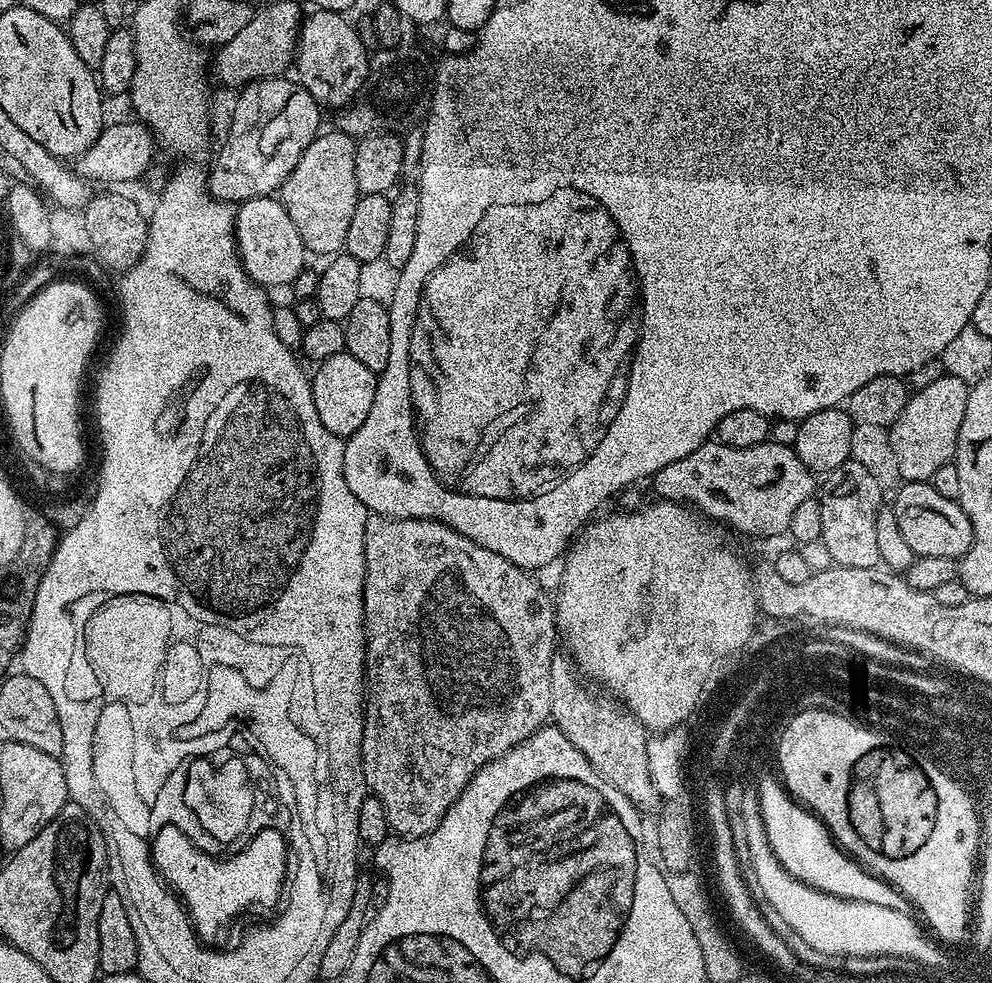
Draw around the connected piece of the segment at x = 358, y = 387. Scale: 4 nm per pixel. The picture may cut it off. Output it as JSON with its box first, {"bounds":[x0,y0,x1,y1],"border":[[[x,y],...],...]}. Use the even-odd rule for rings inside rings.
{"bounds":[311,351,377,438],"border":[[[348,351],[334,354],[334,358],[319,361],[320,368],[311,373],[312,397],[314,410],[318,410],[318,418],[322,418],[322,426],[330,430],[330,434],[347,438],[354,435],[358,426],[366,422],[366,414],[370,414],[370,405],[374,402],[377,373],[366,370],[358,358],[354,358]]]}

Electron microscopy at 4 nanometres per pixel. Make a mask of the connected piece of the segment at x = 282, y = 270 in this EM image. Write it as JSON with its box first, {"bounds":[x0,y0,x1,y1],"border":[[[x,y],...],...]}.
{"bounds":[236,195,306,290],"border":[[[275,195],[246,200],[236,208],[236,251],[240,253],[244,273],[265,290],[280,288],[283,284],[284,287],[290,286],[306,268],[306,249],[302,242],[302,234],[298,234],[298,226],[290,222],[290,214],[286,214],[284,205]]]}

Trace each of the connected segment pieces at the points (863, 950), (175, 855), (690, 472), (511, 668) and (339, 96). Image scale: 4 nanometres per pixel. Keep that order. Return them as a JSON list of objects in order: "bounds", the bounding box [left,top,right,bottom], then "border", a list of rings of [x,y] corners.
[{"bounds":[744,802,933,959],"border":[[[750,802],[744,808],[747,817],[748,840],[750,845],[751,861],[754,862],[755,874],[762,886],[767,900],[778,909],[782,918],[790,922],[799,936],[814,946],[814,950],[822,950],[822,954],[871,954],[874,952],[905,953],[929,959],[933,950],[920,937],[913,927],[913,917],[906,912],[890,910],[885,904],[862,902],[861,900],[843,900],[811,888],[794,878],[778,862],[774,850],[768,841],[768,832],[765,828],[765,818],[758,818],[754,805]]]},{"bounds":[156,824,290,934],"border":[[[165,824],[160,831],[160,839],[156,839],[156,862],[159,865],[160,877],[169,889],[177,892],[191,906],[196,920],[199,923],[200,932],[212,934],[220,924],[230,926],[238,924],[238,920],[230,920],[228,916],[236,916],[238,912],[242,914],[242,906],[248,906],[252,902],[268,904],[276,902],[286,896],[284,883],[288,880],[288,855],[290,849],[283,842],[285,833],[276,828],[264,828],[241,852],[236,852],[233,856],[228,856],[225,860],[215,860],[211,851],[197,846],[190,838],[185,838],[176,824]]]},{"bounds":[650,442,814,537],"border":[[[719,442],[698,446],[698,450],[686,454],[686,458],[662,466],[662,470],[651,477],[650,484],[656,487],[655,495],[659,499],[691,506],[697,513],[708,515],[709,521],[721,520],[748,536],[783,537],[794,509],[814,496],[814,486],[742,486],[736,448]]]},{"bounds":[362,515,558,838],"border":[[[369,515],[366,522],[366,538],[364,539],[364,557],[366,558],[366,574],[364,575],[364,679],[366,681],[366,707],[364,710],[364,729],[362,730],[362,766],[364,767],[364,780],[368,783],[368,792],[376,796],[382,802],[386,810],[388,827],[397,837],[411,838],[413,836],[425,836],[435,830],[446,818],[450,806],[466,790],[466,786],[474,778],[474,774],[482,766],[494,762],[499,756],[505,756],[514,746],[518,746],[526,738],[530,738],[545,727],[550,720],[550,670],[552,669],[552,657],[558,652],[558,633],[556,630],[556,610],[551,595],[544,593],[544,588],[535,580],[533,573],[527,568],[514,566],[502,554],[494,554],[494,550],[486,550],[478,546],[470,538],[458,534],[450,526],[446,526],[437,520],[396,520],[393,516]]]},{"bounds":[294,10,369,109],"border":[[[321,10],[303,17],[300,25],[300,40],[296,44],[294,72],[298,82],[325,109],[343,109],[361,95],[368,78],[369,49],[364,49],[364,40],[356,33],[347,15]]]}]

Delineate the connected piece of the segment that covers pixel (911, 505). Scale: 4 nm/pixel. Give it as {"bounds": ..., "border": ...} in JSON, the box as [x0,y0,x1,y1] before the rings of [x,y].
{"bounds":[894,486,972,556],"border":[[[931,486],[925,488],[925,492],[916,492],[913,496],[904,492],[897,498],[896,504],[894,503],[898,530],[902,530],[902,538],[906,538],[910,550],[916,556],[963,556],[972,545],[972,528],[968,516],[957,501],[937,496],[936,489]]]}

